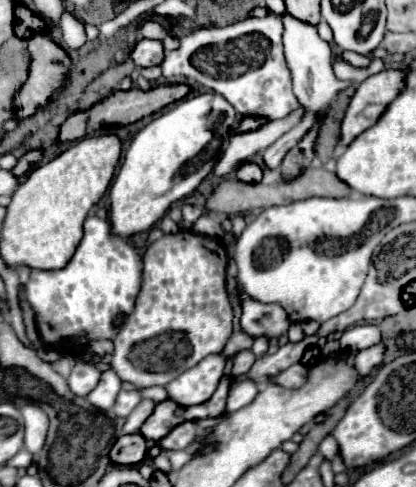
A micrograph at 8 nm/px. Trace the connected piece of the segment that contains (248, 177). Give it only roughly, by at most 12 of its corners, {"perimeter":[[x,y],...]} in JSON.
{"perimeter":[[242,164],[236,170],[238,180],[256,184],[262,170],[256,164]]}

